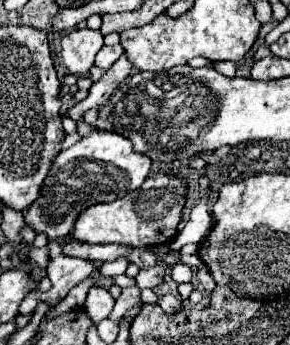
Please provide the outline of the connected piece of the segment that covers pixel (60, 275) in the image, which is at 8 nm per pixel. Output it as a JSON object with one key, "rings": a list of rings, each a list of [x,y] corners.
{"rings":[[[49,242],[49,266],[47,266],[47,276],[53,282],[53,288],[49,292],[41,294],[41,300],[45,302],[59,302],[67,296],[67,292],[89,278],[93,270],[97,270],[95,262],[87,262],[83,258],[67,258],[61,254],[59,242]]]}

